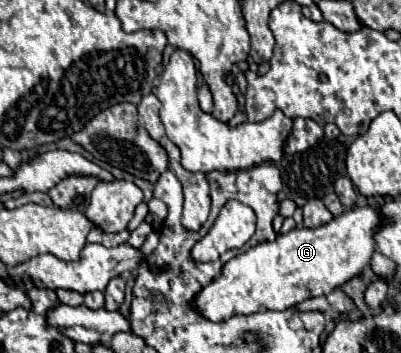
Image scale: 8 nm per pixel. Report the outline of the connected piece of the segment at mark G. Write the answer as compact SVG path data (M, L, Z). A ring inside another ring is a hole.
M365 206L347 210L319 228L295 228L279 234L275 242L253 246L231 258L221 268L221 274L195 294L191 306L211 322L225 322L237 314L287 310L311 296L329 294L367 268L375 248L373 234L377 228L379 212Z

